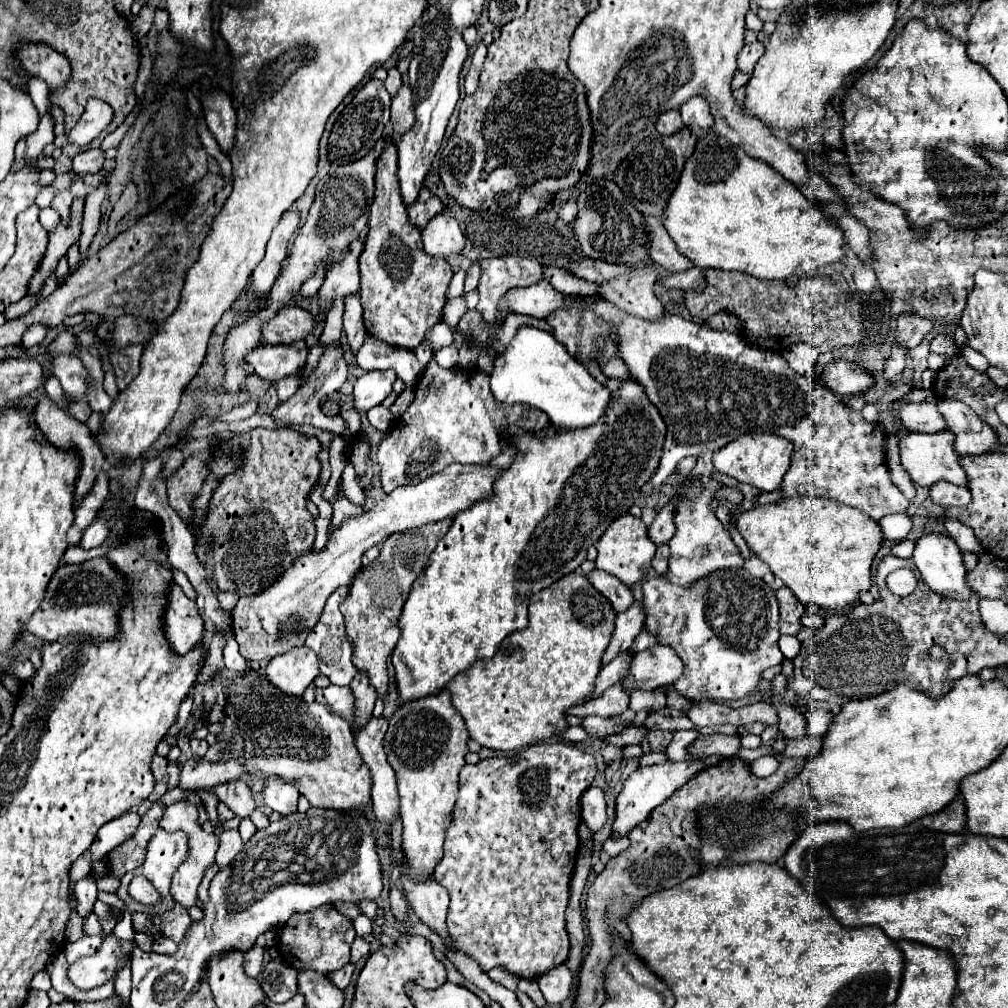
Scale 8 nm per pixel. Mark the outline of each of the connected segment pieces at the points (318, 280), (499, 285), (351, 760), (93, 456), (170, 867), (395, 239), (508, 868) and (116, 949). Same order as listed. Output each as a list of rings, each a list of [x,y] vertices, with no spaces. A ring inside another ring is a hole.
[[[319,267],[319,271],[317,271],[311,279],[307,279],[307,283],[303,283],[303,287],[301,287],[301,297],[303,297],[303,299],[313,297],[313,295],[319,291],[319,287],[323,285],[325,273],[327,273],[327,267]]]
[[[495,257],[481,261],[481,281],[479,281],[479,305],[477,311],[483,315],[485,323],[491,327],[501,327],[497,303],[511,287],[527,287],[543,279],[543,265],[527,257]]]
[[[249,669],[247,675],[237,675],[231,679],[227,689],[227,699],[223,707],[225,717],[221,719],[221,733],[217,733],[217,741],[209,745],[207,753],[201,759],[189,759],[181,767],[181,789],[197,791],[197,789],[213,789],[219,783],[229,783],[249,775],[253,779],[267,781],[271,775],[281,779],[283,783],[295,783],[299,793],[309,799],[313,807],[325,809],[359,809],[365,811],[371,799],[371,773],[369,767],[363,763],[351,733],[351,725],[329,711],[323,703],[307,705],[303,697],[283,695],[283,691],[275,691],[267,683],[263,671]]]
[[[43,399],[43,401],[37,403],[37,407],[35,407],[35,419],[37,419],[37,425],[43,431],[43,435],[47,435],[47,439],[53,445],[57,445],[57,447],[71,447],[71,449],[77,449],[79,451],[79,455],[81,455],[81,475],[79,475],[79,481],[77,481],[77,487],[75,487],[75,501],[83,499],[83,495],[87,495],[87,491],[91,491],[91,487],[95,483],[95,477],[97,477],[97,473],[103,467],[101,447],[91,437],[87,425],[79,423],[77,419],[73,419],[67,411],[63,411],[55,403],[51,403],[49,399]]]
[[[157,829],[157,833],[153,835],[153,839],[151,839],[149,845],[147,845],[145,865],[139,867],[139,869],[135,869],[135,871],[131,871],[131,873],[125,873],[125,875],[121,877],[121,887],[119,887],[119,889],[123,889],[123,901],[127,903],[129,913],[139,911],[139,913],[145,913],[145,915],[153,917],[153,915],[159,915],[159,913],[165,913],[167,909],[171,909],[171,907],[175,905],[175,901],[173,901],[173,897],[171,897],[171,893],[169,893],[171,877],[173,877],[173,873],[177,871],[177,867],[185,861],[185,857],[187,857],[187,835],[181,833],[181,831],[177,831],[177,833],[167,833],[167,831],[163,831],[163,829]],[[137,875],[143,875],[143,877],[147,877],[147,879],[153,883],[153,887],[155,887],[155,889],[159,891],[159,895],[161,895],[161,903],[157,903],[157,905],[143,905],[143,903],[131,899],[127,887],[129,887],[131,879],[137,877]]]
[[[387,145],[377,161],[375,187],[365,251],[359,257],[363,321],[371,337],[391,347],[413,351],[425,339],[425,333],[443,319],[443,305],[447,303],[447,287],[453,269],[447,259],[431,257],[423,251],[421,233],[407,219],[397,183],[395,145]]]
[[[539,743],[523,749],[523,755],[501,759],[507,761],[485,759],[461,769],[457,805],[435,879],[451,895],[447,927],[453,945],[477,959],[483,971],[505,967],[523,979],[535,979],[565,963],[569,953],[565,907],[579,849],[579,799],[593,783],[597,769],[593,755],[565,743]]]
[[[111,933],[103,939],[101,947],[93,955],[81,957],[69,965],[69,979],[79,989],[101,987],[119,969],[125,967],[125,961],[131,951],[133,941],[123,941]]]

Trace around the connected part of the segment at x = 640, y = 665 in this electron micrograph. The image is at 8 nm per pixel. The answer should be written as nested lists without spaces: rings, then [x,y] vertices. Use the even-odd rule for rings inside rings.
[[[653,645],[651,649],[641,651],[633,657],[627,675],[621,679],[621,685],[627,691],[627,695],[633,689],[653,691],[667,683],[675,683],[681,677],[681,673],[683,661],[675,655],[675,651],[671,647]],[[625,679],[633,679],[635,687],[627,687]]]

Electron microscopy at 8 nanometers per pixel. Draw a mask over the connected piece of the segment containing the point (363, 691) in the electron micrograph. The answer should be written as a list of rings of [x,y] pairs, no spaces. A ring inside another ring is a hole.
[[[359,671],[353,677],[349,687],[351,687],[353,695],[355,695],[355,723],[353,723],[353,731],[357,731],[359,727],[365,727],[365,723],[371,719],[371,711],[373,711],[373,705],[377,701],[377,693],[367,683],[367,675],[363,671]]]

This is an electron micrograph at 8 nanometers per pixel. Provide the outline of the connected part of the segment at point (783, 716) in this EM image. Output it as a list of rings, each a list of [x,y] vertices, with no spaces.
[[[777,703],[777,715],[779,715],[779,731],[785,737],[803,737],[807,731],[807,717],[797,711],[795,707],[789,707],[787,703]]]

